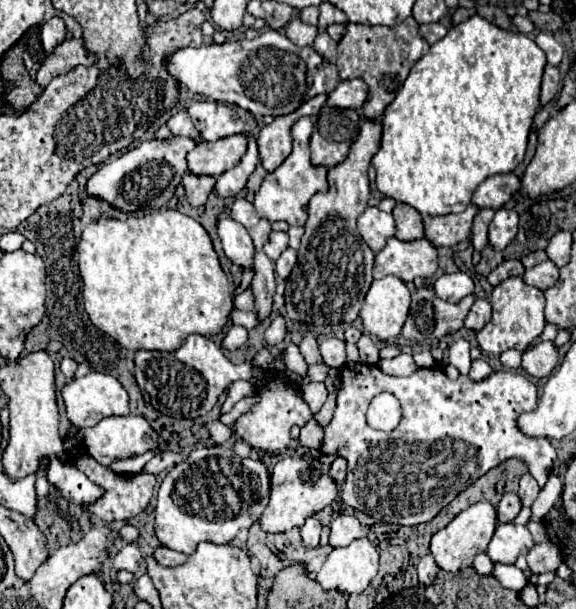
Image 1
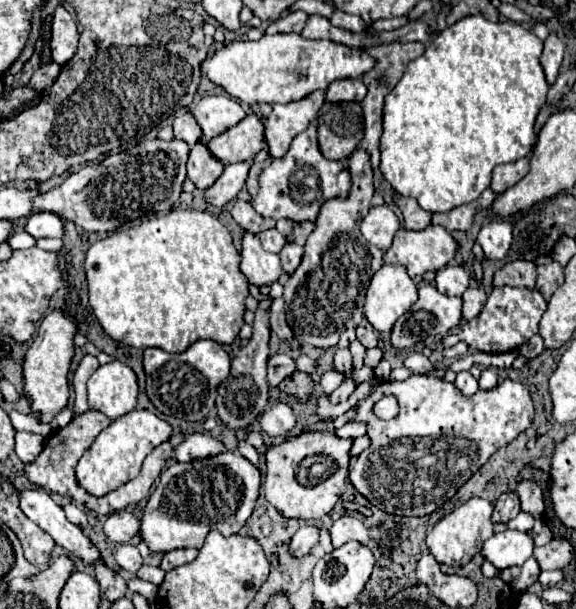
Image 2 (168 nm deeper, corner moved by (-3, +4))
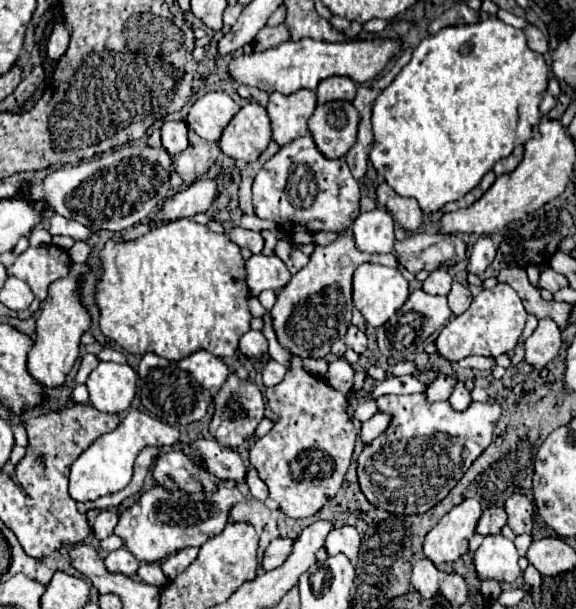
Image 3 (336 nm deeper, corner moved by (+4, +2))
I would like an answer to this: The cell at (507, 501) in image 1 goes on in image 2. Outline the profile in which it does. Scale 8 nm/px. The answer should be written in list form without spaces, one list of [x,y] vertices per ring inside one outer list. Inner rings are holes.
[[[505,492],[499,496],[499,500],[495,502],[495,510],[493,510],[493,522],[509,522],[511,518],[515,518],[521,512],[519,506],[519,496],[515,492]]]

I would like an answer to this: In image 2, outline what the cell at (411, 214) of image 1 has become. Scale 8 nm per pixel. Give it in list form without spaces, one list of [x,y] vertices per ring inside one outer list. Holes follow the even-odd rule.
[[[395,194],[393,202],[403,212],[403,228],[405,230],[425,230],[431,224],[431,214],[425,212],[415,198]]]

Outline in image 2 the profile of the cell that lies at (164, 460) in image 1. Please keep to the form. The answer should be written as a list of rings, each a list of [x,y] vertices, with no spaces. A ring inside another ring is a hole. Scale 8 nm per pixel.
[[[191,434],[185,442],[181,442],[173,450],[173,458],[177,462],[189,462],[193,458],[205,458],[205,456],[215,456],[217,452],[223,452],[225,446],[215,440],[213,436],[207,434]]]

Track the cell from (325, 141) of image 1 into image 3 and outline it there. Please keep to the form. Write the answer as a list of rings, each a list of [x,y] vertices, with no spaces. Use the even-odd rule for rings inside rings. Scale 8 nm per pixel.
[[[336,100],[316,106],[308,120],[308,130],[326,158],[342,158],[356,142],[358,122],[360,114],[352,102]]]

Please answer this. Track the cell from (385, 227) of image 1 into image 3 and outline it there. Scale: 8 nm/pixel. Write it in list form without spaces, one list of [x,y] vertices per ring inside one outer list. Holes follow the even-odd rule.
[[[384,208],[372,212],[362,212],[354,224],[352,234],[356,248],[368,254],[388,254],[394,252],[394,220]]]

